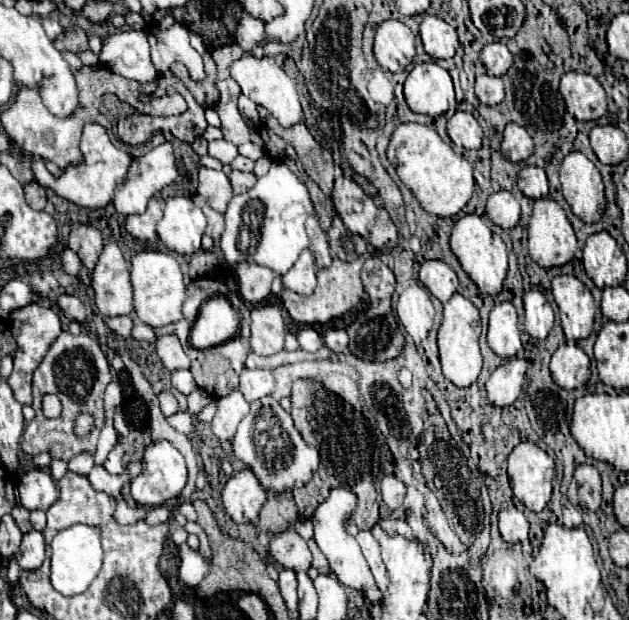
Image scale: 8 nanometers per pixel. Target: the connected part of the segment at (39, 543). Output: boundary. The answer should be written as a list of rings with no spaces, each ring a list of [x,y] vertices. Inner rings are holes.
[[[32,530],[32,532],[26,532],[22,536],[22,544],[20,544],[20,550],[16,552],[16,560],[20,564],[20,568],[24,570],[36,570],[42,566],[44,562],[44,538],[40,532]]]

